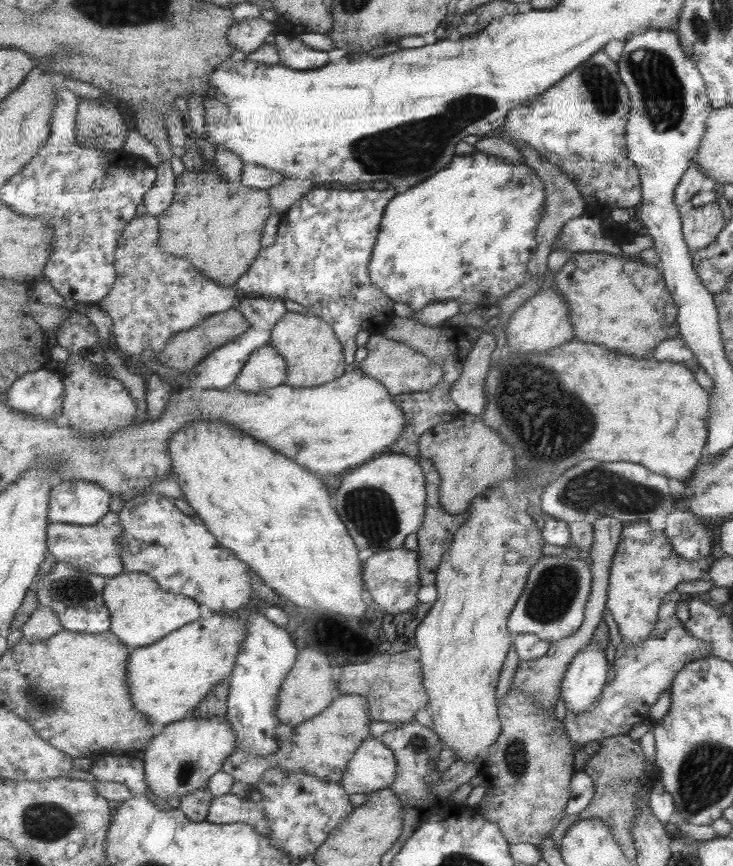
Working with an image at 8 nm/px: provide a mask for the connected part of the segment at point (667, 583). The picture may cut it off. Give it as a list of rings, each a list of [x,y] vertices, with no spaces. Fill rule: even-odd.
[[[647,521],[625,523],[611,569],[608,594],[608,608],[617,622],[623,641],[630,644],[645,642],[655,628],[661,598],[683,581],[705,578],[714,560],[713,555],[695,561],[681,560],[672,550],[670,539],[663,531],[652,530]]]

